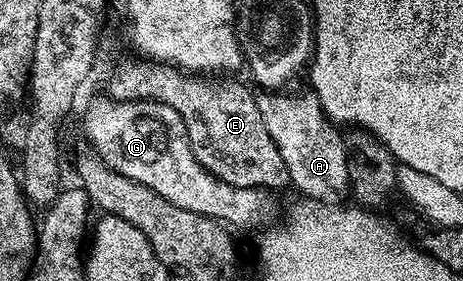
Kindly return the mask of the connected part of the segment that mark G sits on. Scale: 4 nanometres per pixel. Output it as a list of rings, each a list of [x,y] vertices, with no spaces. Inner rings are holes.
[[[102,97],[95,99],[87,107],[87,116],[83,119],[83,127],[87,130],[87,139],[96,155],[103,159],[117,173],[161,193],[167,201],[181,209],[189,209],[189,213],[201,213],[210,219],[222,221],[228,228],[259,227],[267,223],[275,215],[275,203],[266,190],[257,187],[234,187],[209,173],[197,161],[191,148],[189,133],[185,129],[185,121],[177,109],[168,103],[160,103],[150,99],[113,99]]]

